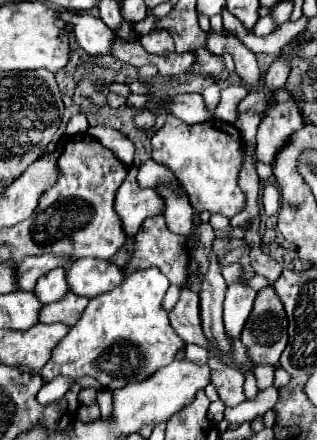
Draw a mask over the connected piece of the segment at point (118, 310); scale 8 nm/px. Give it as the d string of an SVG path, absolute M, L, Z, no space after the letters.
M145 268L127 274L121 286L99 298L91 298L81 320L71 326L69 334L57 344L51 360L41 368L43 382L55 376L79 380L91 376L103 388L123 388L131 382L141 382L155 374L155 370L171 364L185 342L169 324L163 298L169 288L167 276L159 268Z

